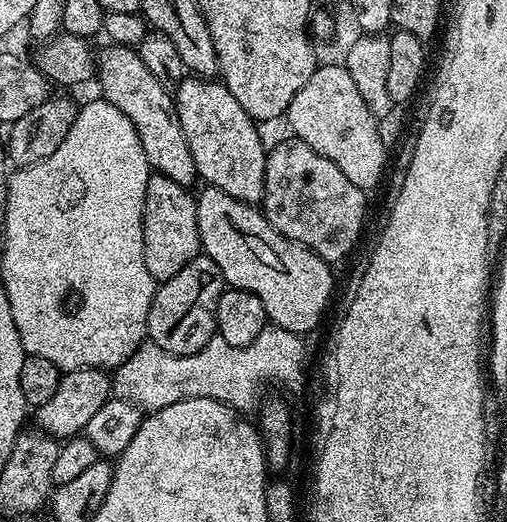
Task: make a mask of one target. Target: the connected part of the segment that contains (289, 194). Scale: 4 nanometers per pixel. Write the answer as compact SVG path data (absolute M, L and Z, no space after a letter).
M287 137L267 152L262 210L279 235L302 243L321 259L340 259L356 243L364 227L365 192L350 185L334 161L314 153L301 139Z

